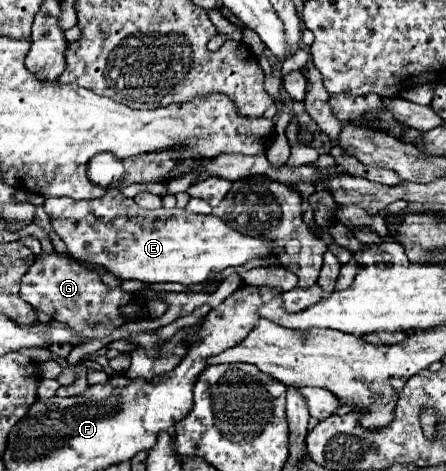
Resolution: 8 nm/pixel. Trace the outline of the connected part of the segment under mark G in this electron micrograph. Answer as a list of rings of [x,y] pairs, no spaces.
[[[42,252],[32,270],[22,278],[20,296],[26,300],[34,310],[42,310],[52,316],[56,322],[62,322],[76,332],[86,336],[86,339],[107,337],[111,330],[124,324],[122,316],[118,314],[118,306],[134,302],[134,296],[124,292],[122,288],[106,288],[96,272],[82,270],[82,266],[68,256],[58,252]]]

